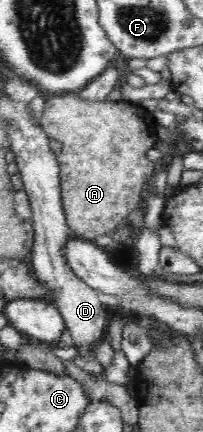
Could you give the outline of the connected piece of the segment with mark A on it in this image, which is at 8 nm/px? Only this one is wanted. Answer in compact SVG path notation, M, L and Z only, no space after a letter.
M77 94L47 98L44 112L43 130L62 144L57 155L60 196L73 236L90 242L100 235L111 236L116 228L124 224L128 213L138 206L142 190L153 179L154 162L146 157L146 151L154 148L159 140L153 115L141 105L117 96L92 103L82 100Z

